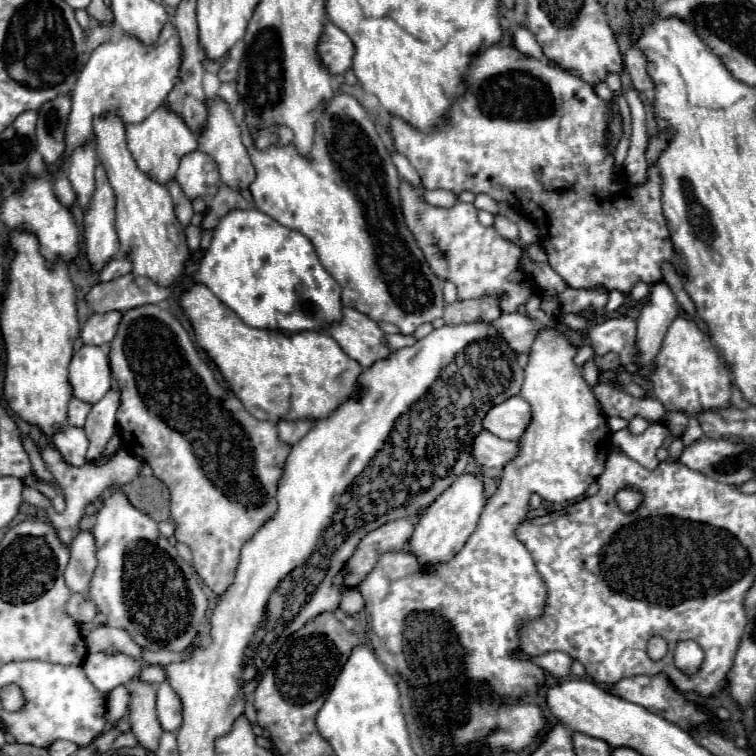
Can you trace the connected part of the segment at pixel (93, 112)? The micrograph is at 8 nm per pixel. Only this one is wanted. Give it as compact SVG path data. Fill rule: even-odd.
M168 24L162 30L160 40L154 46L144 46L140 40L132 36L124 36L118 42L106 42L98 46L92 52L84 70L80 72L80 78L72 90L72 110L68 114L68 124L64 132L66 150L62 158L56 164L46 164L42 174L32 174L32 176L34 178L44 176L52 180L56 172L68 164L68 156L76 148L84 144L96 144L94 118L104 118L108 114L114 114L126 126L142 122L156 108L162 106L164 96L168 96L168 92L178 80L178 68L180 68L180 40L172 24Z

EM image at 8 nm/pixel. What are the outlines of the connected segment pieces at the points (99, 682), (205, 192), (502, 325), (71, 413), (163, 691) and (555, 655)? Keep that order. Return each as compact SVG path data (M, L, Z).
M96 652L84 662L84 672L100 692L108 694L112 688L128 684L144 666L148 666L146 660L124 652Z
M196 150L180 160L176 182L190 200L208 198L216 194L220 186L220 174L216 162L208 154Z
M518 312L502 314L498 320L492 322L492 326L502 334L512 352L516 354L530 352L536 338L536 326L528 316L522 316Z
M72 398L70 404L68 404L68 424L70 426L76 426L76 428L82 428L84 426L84 420L90 412L90 404L88 402L82 402L78 398Z
M166 680L158 684L156 708L158 708L158 720L162 728L176 732L182 724L182 702L180 696L172 690L172 686Z
M548 652L544 656L536 656L536 658L530 658L530 660L540 664L554 678L568 676L570 674L570 666L572 666L572 658L568 654L564 654L564 652Z

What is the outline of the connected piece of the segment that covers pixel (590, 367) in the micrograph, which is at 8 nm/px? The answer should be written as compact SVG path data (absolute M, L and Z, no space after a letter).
M588 360L582 367L582 375L587 384L593 389L599 382L599 370L594 360Z

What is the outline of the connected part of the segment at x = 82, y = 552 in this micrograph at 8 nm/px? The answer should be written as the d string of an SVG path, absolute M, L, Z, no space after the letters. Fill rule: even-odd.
M80 530L70 546L70 562L66 568L66 584L72 592L86 592L98 566L96 540L90 530Z

